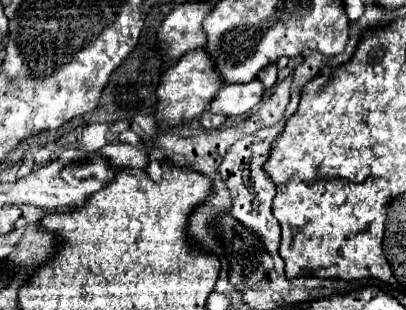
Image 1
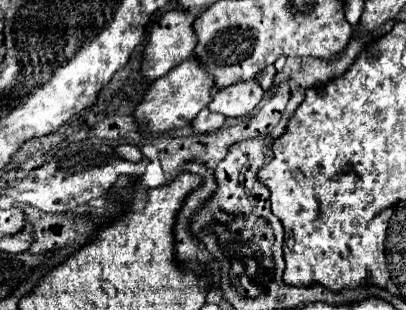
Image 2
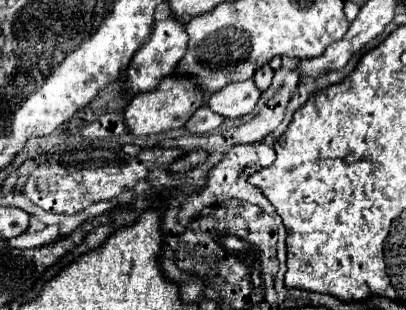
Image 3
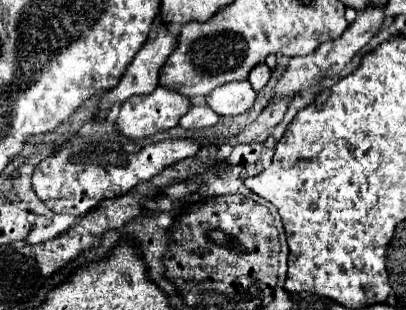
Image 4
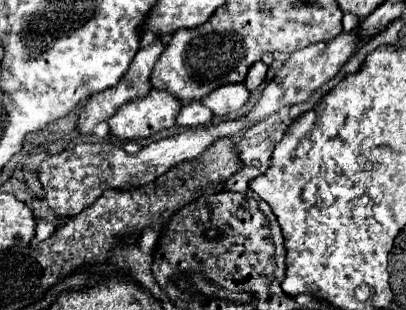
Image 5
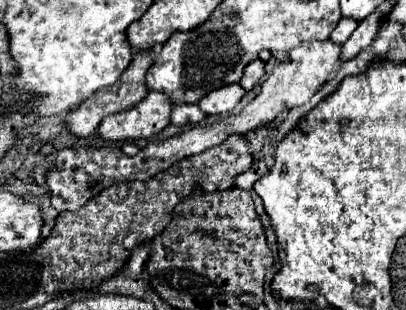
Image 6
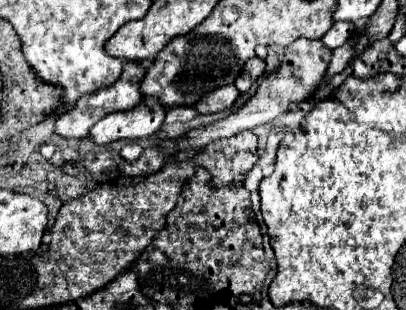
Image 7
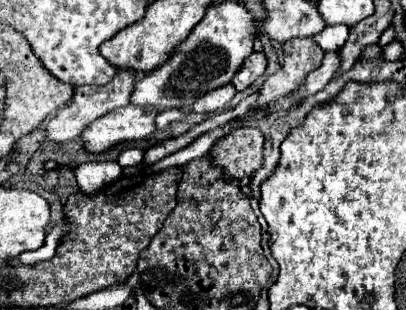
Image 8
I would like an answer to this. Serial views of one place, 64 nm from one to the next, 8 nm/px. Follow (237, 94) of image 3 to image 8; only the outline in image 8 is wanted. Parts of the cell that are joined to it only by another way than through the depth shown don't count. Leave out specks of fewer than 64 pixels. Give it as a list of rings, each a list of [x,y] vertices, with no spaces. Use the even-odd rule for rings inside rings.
[[[226,84],[224,88],[216,88],[204,96],[200,96],[194,102],[194,112],[196,114],[214,114],[214,112],[224,112],[230,106],[230,100],[234,98],[236,88],[232,84]]]

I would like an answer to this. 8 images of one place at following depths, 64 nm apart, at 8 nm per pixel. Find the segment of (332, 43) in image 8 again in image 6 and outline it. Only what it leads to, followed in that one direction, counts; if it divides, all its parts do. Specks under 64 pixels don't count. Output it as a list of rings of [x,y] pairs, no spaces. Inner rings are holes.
[[[340,18],[340,22],[336,24],[336,28],[330,34],[330,42],[344,44],[350,38],[350,34],[356,30],[356,26],[358,26],[356,20],[352,20],[352,18]]]

